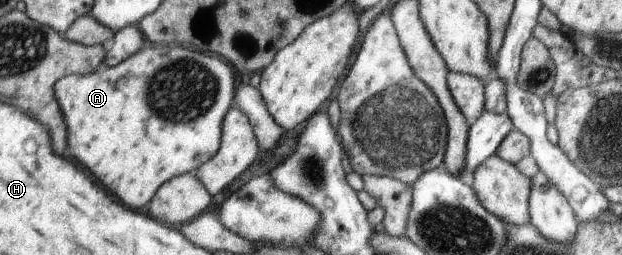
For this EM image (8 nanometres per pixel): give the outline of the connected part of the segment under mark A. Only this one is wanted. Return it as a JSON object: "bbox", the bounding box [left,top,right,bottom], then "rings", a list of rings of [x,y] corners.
{"bbox":[54,44,235,210],"rings":[[[158,44],[142,48],[120,64],[99,72],[65,76],[55,84],[54,94],[67,120],[67,128],[71,128],[71,152],[75,152],[113,196],[119,196],[129,208],[139,210],[148,207],[167,180],[196,173],[207,160],[215,157],[222,147],[222,128],[235,96],[235,74],[217,54],[203,54],[187,45]]]}

